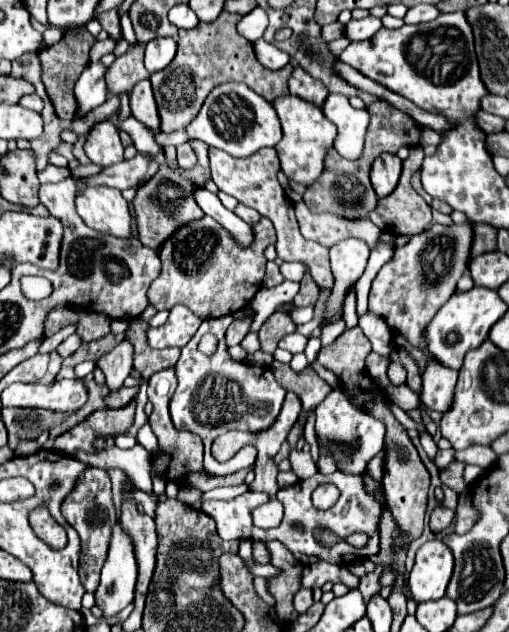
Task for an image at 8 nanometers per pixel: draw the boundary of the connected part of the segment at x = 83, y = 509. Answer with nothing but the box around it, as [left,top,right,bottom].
[63,467,117,593]

